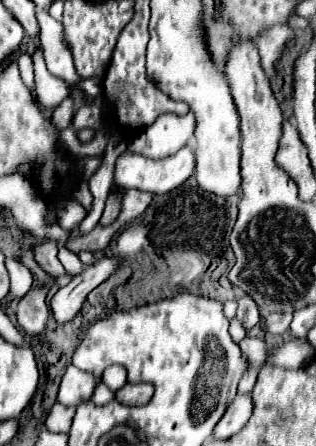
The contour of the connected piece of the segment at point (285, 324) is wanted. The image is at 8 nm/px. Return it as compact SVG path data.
M273 312L273 314L265 314L263 318L265 318L265 330L273 336L281 336L289 328L291 312Z

